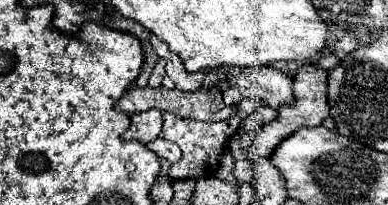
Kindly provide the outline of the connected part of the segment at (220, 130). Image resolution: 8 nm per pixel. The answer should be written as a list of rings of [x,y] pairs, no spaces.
[[[237,109],[237,113],[221,123],[201,123],[201,121],[193,121],[193,119],[183,119],[177,117],[173,113],[163,113],[163,137],[177,143],[181,149],[181,159],[177,163],[173,163],[169,167],[169,177],[171,179],[199,179],[199,177],[211,177],[215,175],[217,167],[219,167],[219,159],[221,153],[227,145],[227,139],[237,133],[239,123],[247,117],[245,111]]]

